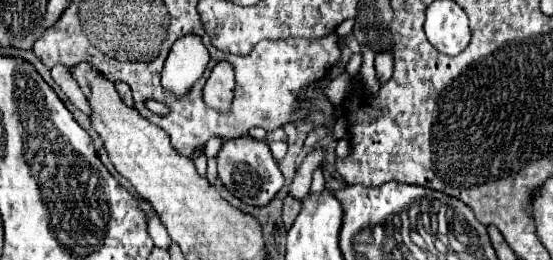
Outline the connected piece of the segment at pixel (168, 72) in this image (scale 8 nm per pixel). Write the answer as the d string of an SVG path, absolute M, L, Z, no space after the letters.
M183 35L179 37L165 61L161 71L161 85L181 97L193 87L193 83L203 75L209 63L209 51L201 43L199 35Z

